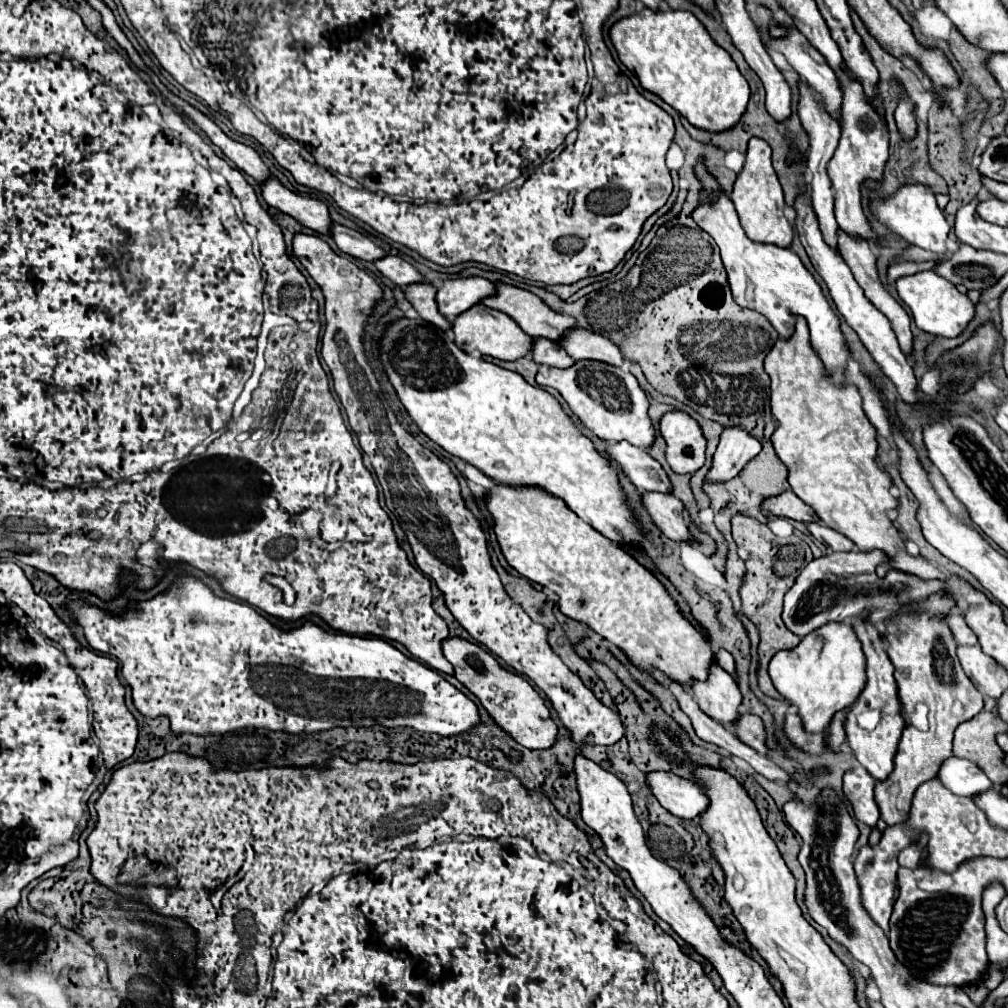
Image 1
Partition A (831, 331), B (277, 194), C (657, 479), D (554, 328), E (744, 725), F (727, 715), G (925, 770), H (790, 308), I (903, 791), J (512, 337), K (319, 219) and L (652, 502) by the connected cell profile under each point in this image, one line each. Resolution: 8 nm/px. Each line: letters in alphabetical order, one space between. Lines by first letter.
A H
B K
C
D
E
F
G I
J
L

